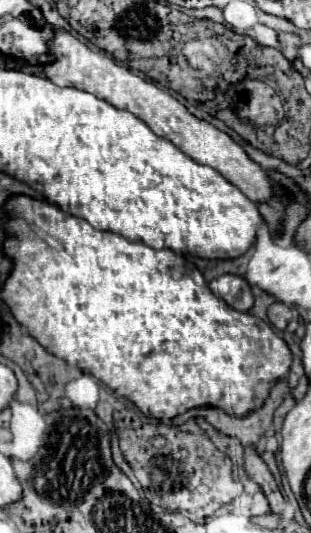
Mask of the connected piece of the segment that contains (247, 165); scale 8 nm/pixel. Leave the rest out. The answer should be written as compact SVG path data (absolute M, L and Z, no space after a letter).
M54 32L54 38L48 40L48 54L54 56L54 62L44 64L44 74L58 86L74 86L84 92L90 92L120 110L128 110L138 116L148 128L162 138L168 138L184 154L188 154L198 164L218 170L228 182L238 186L252 202L266 202L272 194L282 194L280 188L272 186L262 172L262 168L252 162L246 152L224 132L212 124L192 116L184 104L180 104L170 92L159 87L150 79L130 72L126 65L116 63L113 57L104 51L93 51L74 38L70 32Z

